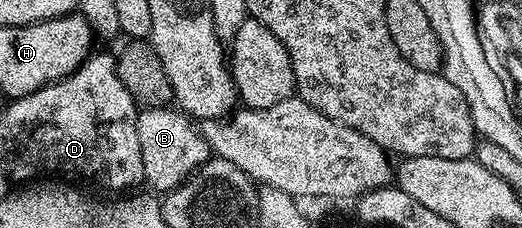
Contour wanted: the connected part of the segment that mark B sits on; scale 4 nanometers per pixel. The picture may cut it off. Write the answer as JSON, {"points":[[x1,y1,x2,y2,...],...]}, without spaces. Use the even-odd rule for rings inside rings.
{"points":[[160,106,142,109,137,115,139,152,143,152,144,181,160,192,168,192,184,184,189,175,208,162,209,144,201,136,188,114,180,108]]}

